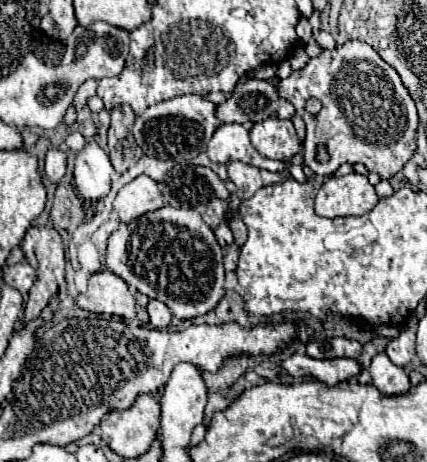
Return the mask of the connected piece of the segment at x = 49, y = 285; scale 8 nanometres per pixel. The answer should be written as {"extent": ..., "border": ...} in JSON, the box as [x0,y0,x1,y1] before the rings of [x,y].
{"extent":[17,226,65,326],"border":[[[31,226],[25,234],[25,238],[23,238],[21,248],[25,252],[27,262],[37,270],[37,278],[35,278],[33,288],[29,290],[29,300],[25,304],[25,314],[23,314],[23,318],[19,320],[17,326],[25,326],[25,322],[37,318],[41,314],[41,310],[49,304],[49,300],[57,294],[59,282],[65,280],[65,246],[63,246],[63,240],[61,240],[61,236],[55,228],[51,228],[51,226]]]}

